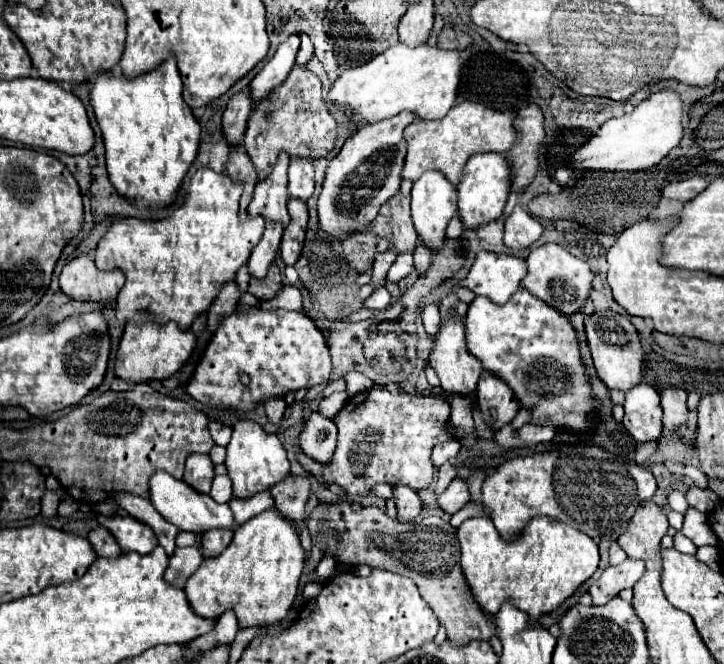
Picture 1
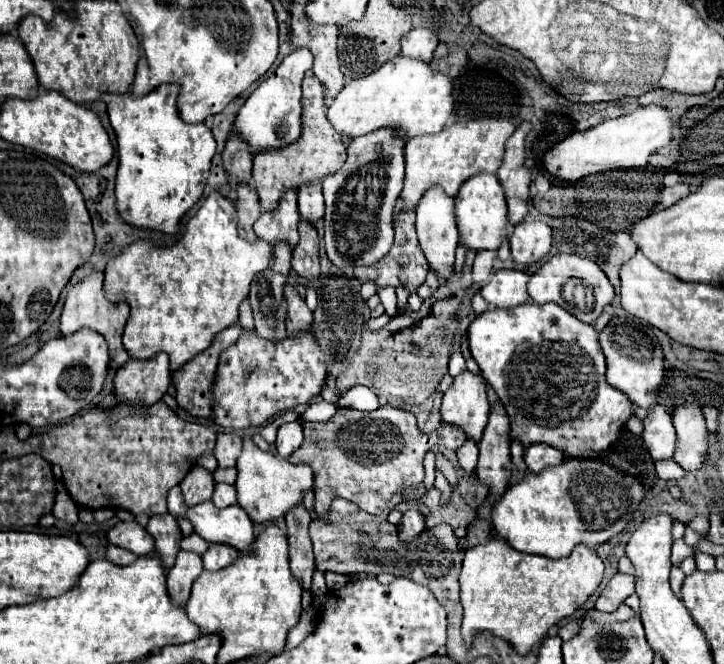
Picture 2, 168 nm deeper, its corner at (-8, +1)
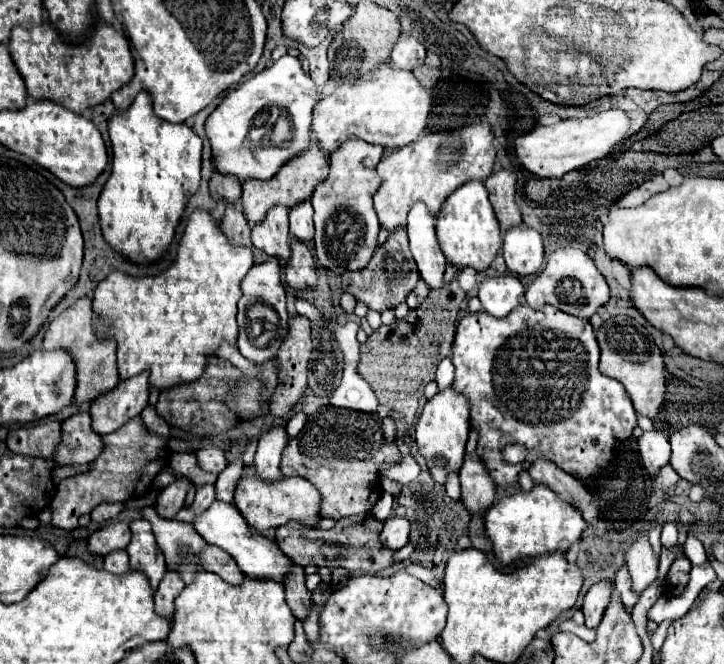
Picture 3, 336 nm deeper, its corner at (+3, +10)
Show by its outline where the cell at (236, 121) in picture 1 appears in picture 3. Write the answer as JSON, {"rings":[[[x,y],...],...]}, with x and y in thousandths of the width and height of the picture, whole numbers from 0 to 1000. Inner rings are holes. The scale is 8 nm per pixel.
{"rings":[[[296,259],[290,268],[290,292],[298,304],[309,301],[312,307],[326,307],[334,292],[334,280],[323,265],[309,265],[304,259]]]}

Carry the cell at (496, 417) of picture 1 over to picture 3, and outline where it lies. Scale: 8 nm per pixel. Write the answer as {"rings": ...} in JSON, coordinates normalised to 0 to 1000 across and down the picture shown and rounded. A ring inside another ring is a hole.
{"rings":[[[655,684],[641,693],[635,708],[638,756],[649,774],[669,774],[682,759],[685,732],[669,702],[669,696]]]}

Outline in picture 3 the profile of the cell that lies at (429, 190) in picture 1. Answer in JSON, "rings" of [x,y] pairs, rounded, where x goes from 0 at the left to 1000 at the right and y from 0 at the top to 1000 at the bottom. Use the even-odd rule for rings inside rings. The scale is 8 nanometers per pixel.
{"rings":[[[575,304],[564,322],[564,358],[580,419],[597,437],[610,434],[616,389],[602,364],[602,328],[583,304]]]}

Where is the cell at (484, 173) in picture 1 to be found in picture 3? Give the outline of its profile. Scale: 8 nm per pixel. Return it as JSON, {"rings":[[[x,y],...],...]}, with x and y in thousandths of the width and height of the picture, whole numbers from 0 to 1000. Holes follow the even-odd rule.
{"rings":[[[660,271],[644,274],[616,298],[602,328],[602,355],[619,398],[630,404],[649,401],[657,410],[671,410],[677,404],[677,398],[682,395],[682,389],[693,373],[693,349],[688,343],[688,331],[677,310],[669,274]]]}

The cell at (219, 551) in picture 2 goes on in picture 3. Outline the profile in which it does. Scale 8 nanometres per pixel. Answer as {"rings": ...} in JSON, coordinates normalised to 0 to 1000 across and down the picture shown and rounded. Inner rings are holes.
{"rings":[[[285,822],[285,828],[276,834],[276,840],[279,840],[282,858],[301,864],[309,877],[315,877],[320,883],[329,883],[337,877],[337,864],[326,852],[323,840],[318,834],[312,834],[309,828],[304,828],[298,822]]]}

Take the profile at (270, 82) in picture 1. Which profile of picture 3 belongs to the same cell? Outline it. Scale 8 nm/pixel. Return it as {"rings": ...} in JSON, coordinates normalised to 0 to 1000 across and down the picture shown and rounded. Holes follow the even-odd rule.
{"rings":[[[395,81],[387,90],[381,90],[376,99],[365,102],[354,114],[348,114],[340,127],[331,127],[315,145],[304,154],[304,160],[285,178],[285,205],[290,211],[293,241],[298,256],[307,262],[326,265],[334,277],[337,271],[373,271],[403,235],[414,235],[414,229],[423,229],[428,220],[428,184],[431,184],[431,166],[445,151],[445,145],[436,136],[436,127],[431,117],[417,105],[417,96],[412,87]],[[384,160],[401,172],[403,181],[403,211],[392,220],[376,220],[376,223],[354,223],[348,226],[343,217],[343,196],[348,190],[348,181],[354,172],[359,172],[365,163]]]}

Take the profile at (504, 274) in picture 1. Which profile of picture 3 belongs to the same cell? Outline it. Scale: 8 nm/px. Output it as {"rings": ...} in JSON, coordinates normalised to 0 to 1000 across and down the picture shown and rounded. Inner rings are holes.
{"rings":[[[688,416],[663,428],[660,449],[669,461],[669,470],[685,479],[696,479],[721,455],[724,440],[727,434],[713,416]]]}

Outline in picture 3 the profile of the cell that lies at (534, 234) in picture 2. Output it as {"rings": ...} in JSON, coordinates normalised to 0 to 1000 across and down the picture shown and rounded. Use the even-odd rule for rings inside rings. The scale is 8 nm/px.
{"rings":[[[710,340],[696,352],[693,383],[707,413],[718,419],[735,416],[751,398],[749,355],[729,340]]]}

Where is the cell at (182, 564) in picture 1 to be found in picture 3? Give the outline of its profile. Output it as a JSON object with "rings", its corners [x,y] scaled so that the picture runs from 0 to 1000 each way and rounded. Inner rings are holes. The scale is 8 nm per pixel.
{"rings":[[[232,858],[232,861],[227,864],[227,870],[224,870],[224,877],[221,877],[215,895],[213,895],[215,925],[224,928],[224,931],[238,934],[240,919],[243,919],[240,904],[243,904],[243,898],[246,898],[251,889],[254,889],[254,877],[249,873],[246,861],[235,861],[235,858]]]}

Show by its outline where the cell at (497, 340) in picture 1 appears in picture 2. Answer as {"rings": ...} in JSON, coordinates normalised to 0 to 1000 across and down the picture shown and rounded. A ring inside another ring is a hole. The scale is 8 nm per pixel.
{"rings":[[[728,453],[711,465],[675,465],[664,474],[659,474],[648,495],[645,495],[645,511],[648,511],[648,526],[651,526],[651,535],[653,541],[659,544],[670,574],[684,586],[686,598],[692,601],[695,613],[700,616],[700,625],[706,628],[706,658],[714,658],[720,661],[720,667],[728,673],[733,667],[756,667],[756,670],[764,670],[769,676],[775,676],[780,685],[786,688],[822,688],[827,679],[836,679],[841,676],[852,655],[855,655],[855,646],[863,640],[863,634],[874,625],[874,607],[869,604],[869,598],[863,592],[858,592],[855,586],[844,583],[838,574],[836,574],[836,538],[833,538],[833,529],[827,523],[827,511],[825,511],[825,498],[800,483],[797,477],[791,477],[789,471],[783,471],[780,465],[775,465],[772,459],[767,456],[756,456],[756,459],[744,459],[739,453]]]}

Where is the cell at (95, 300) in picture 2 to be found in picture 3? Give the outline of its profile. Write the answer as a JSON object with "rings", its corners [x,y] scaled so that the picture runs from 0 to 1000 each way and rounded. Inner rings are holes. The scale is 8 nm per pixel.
{"rings":[[[110,449],[99,464],[94,464],[80,482],[75,482],[61,506],[61,527],[72,524],[94,524],[105,539],[105,590],[102,605],[127,605],[141,593],[149,593],[163,578],[163,557],[160,557],[160,518],[157,512],[135,515],[127,494],[127,458],[122,449]]]}

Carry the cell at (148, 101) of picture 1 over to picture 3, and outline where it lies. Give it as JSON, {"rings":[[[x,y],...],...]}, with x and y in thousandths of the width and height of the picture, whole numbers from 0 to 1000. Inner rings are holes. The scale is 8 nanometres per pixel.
{"rings":[[[193,139],[185,157],[152,178],[152,211],[155,211],[155,262],[135,298],[138,346],[152,373],[185,398],[213,398],[235,373],[249,328],[257,316],[262,295],[276,280],[276,229],[279,211],[257,187],[235,187],[210,169],[210,151],[204,139]]]}

